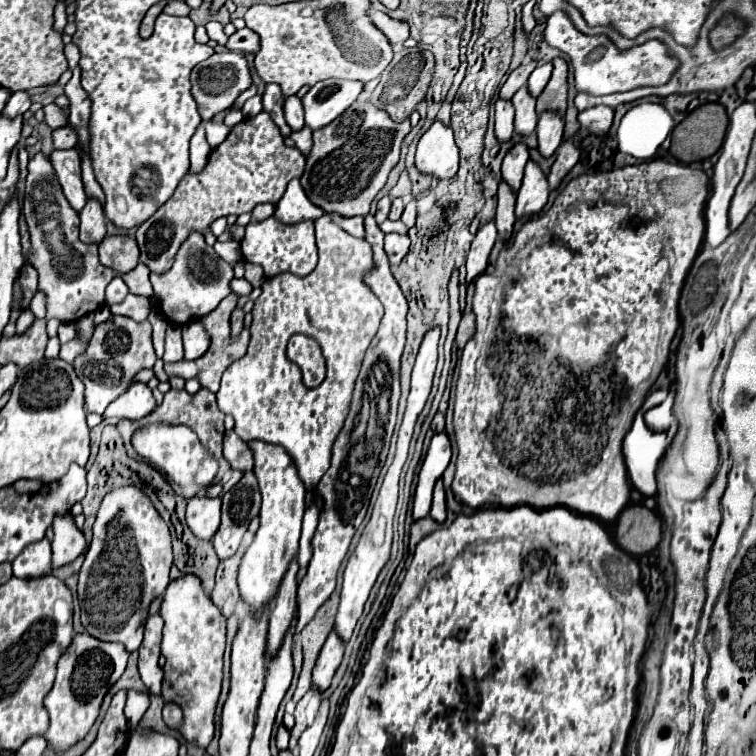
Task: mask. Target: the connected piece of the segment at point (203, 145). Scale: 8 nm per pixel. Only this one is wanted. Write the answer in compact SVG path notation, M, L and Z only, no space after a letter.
M199 125L195 135L191 137L191 171L193 173L199 173L205 167L209 151L211 151L211 147L205 139L205 127Z

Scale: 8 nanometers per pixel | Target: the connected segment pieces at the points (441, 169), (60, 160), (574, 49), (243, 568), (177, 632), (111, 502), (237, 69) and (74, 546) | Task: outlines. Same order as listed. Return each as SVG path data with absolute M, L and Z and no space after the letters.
M435 121L419 139L415 163L419 171L431 173L437 179L453 177L459 165L459 149L453 139L453 129Z
M77 149L53 151L49 159L57 171L59 183L63 187L63 193L69 205L79 213L85 207L87 197L85 197L85 191L81 189L81 159L79 159Z
M555 11L547 19L545 39L551 47L561 49L569 57L575 69L577 91L585 91L591 95L609 95L647 85L665 85L679 69L679 59L671 55L663 41L649 39L643 45L619 49L607 35L583 35L581 31L577 31L565 11Z
M249 443L249 447L255 453L255 475L259 479L263 505L259 513L257 535L239 565L239 589L243 601L249 605L249 611L261 611L271 603L289 567L289 561L297 555L301 519L305 511L305 485L297 475L291 455L281 445Z
M179 577L177 581L171 581L175 585L175 591L163 599L161 603L161 617L165 621L163 629L163 643L161 653L165 657L163 665L163 689L161 697L165 703L175 703L183 711L183 721L179 725L179 733L187 743L195 743L197 747L207 747L215 733L215 709L221 695L223 685L223 651L225 651L225 617L223 613L213 605L213 601L205 595L201 589L201 581L197 577Z
M119 487L105 495L95 525L93 525L93 539L89 551L85 553L83 567L79 571L79 605L81 605L81 623L85 633L99 641L121 643L127 653L133 653L141 645L141 627L147 619L149 605L157 599L169 585L169 569L173 565L173 551L171 551L171 537L165 521L159 517L157 509L149 499L143 497L141 489L137 487Z
M221 51L201 61L197 69L193 69L191 73L191 95L197 101L197 111L201 115L201 121L209 121L213 119L213 115L227 111L233 105L233 101L239 97L239 93L243 93L251 83L253 81L249 73L249 65L243 53Z
M71 515L59 517L53 523L53 531L55 531L55 539L53 539L53 565L51 565L49 573L53 569L59 569L59 567L75 561L87 549L87 541L85 541L83 533L75 527Z

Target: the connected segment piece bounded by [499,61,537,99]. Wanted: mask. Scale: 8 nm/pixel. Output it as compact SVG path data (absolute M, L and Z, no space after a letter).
M529 61L527 65L519 65L517 69L513 69L511 73L509 73L509 77L507 77L507 81L503 83L503 87L501 87L501 91L499 91L499 97L513 97L513 93L521 87L521 85L525 85L527 83L527 79L529 79L529 75L531 75L531 71L537 67L537 61Z

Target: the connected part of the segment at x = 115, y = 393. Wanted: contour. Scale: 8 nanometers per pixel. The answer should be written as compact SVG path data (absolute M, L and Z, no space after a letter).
M111 317L109 321L101 323L85 353L81 353L75 361L75 373L85 385L85 409L87 413L103 415L107 405L115 401L121 393L127 391L131 379L141 369L151 369L155 363L155 351L151 343L151 323L143 321L137 323L129 317Z

